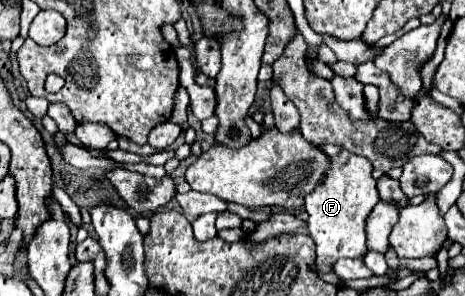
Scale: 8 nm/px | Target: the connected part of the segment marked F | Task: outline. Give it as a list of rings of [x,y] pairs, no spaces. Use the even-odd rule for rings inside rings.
[[[341,150],[341,154],[331,160],[331,168],[325,174],[325,182],[321,186],[317,186],[311,194],[305,196],[305,210],[309,214],[309,220],[307,220],[309,236],[317,244],[317,262],[315,262],[315,266],[321,274],[331,272],[331,266],[339,258],[363,258],[367,254],[365,224],[367,224],[367,216],[371,214],[375,204],[379,202],[379,192],[375,188],[375,180],[371,176],[371,170],[373,170],[373,166],[367,158],[357,156],[353,152],[347,152],[347,150]]]

